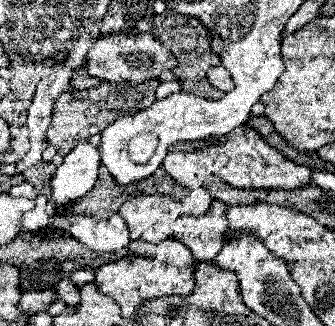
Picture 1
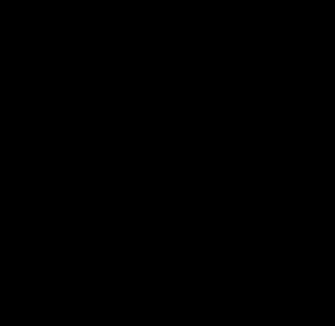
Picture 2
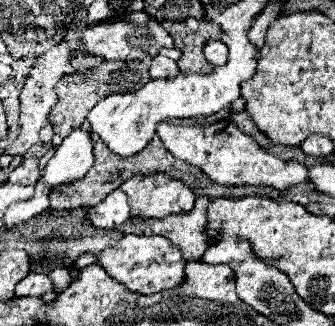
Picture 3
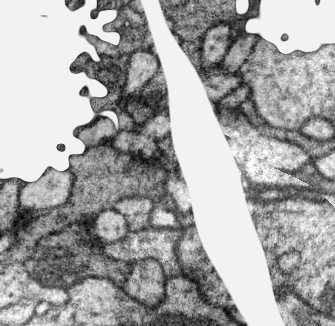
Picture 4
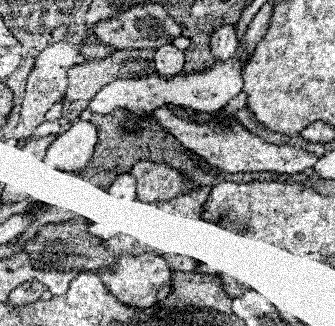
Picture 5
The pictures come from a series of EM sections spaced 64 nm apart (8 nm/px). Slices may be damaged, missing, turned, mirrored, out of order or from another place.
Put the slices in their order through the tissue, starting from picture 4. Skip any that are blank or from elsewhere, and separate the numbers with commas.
4, 5, 3, 1

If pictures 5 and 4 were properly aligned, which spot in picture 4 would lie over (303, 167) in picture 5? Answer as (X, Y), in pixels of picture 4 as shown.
(306, 164)

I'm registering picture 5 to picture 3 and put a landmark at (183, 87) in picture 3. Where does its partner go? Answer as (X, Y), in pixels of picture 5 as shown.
(187, 79)

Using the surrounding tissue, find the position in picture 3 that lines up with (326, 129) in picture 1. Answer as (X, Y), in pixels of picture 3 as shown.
(311, 118)

